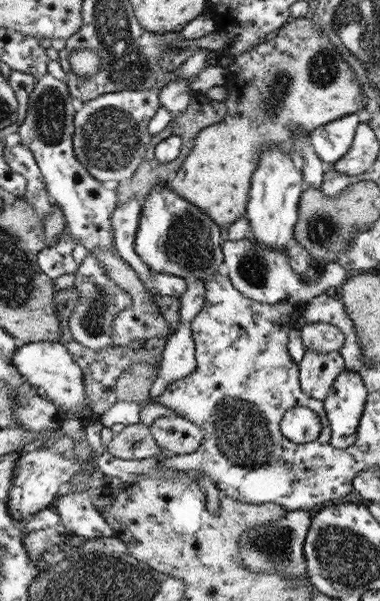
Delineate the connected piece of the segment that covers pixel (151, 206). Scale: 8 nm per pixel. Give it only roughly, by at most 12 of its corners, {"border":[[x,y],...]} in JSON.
{"border":[[167,184],[143,200],[134,249],[153,273],[208,281],[219,226]]}

